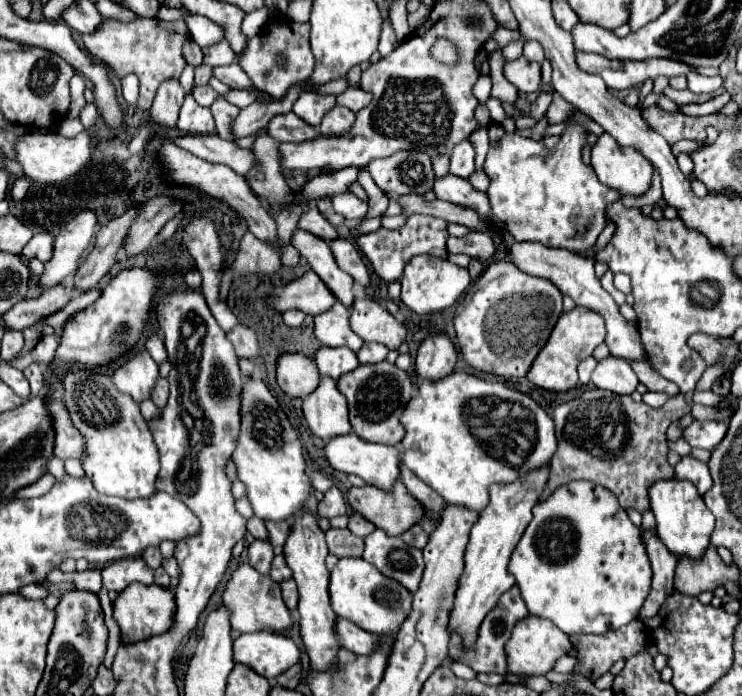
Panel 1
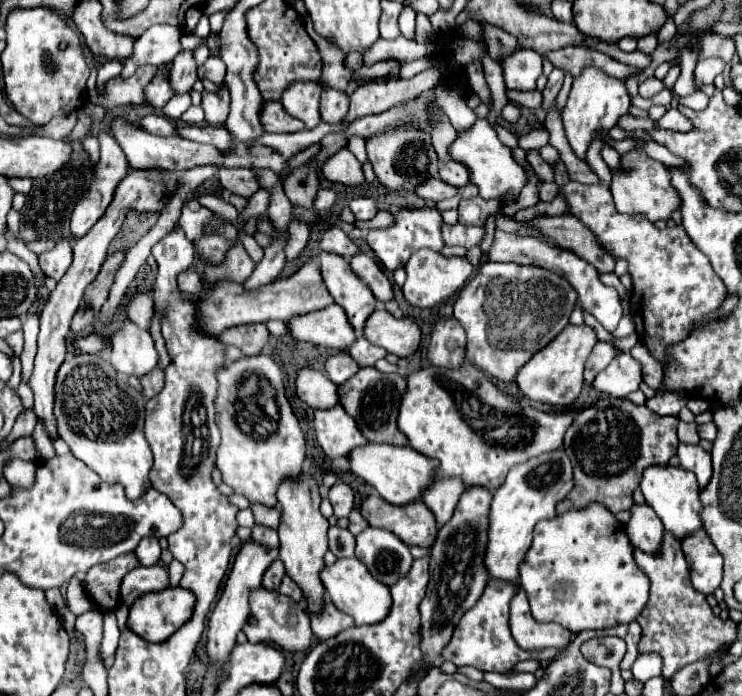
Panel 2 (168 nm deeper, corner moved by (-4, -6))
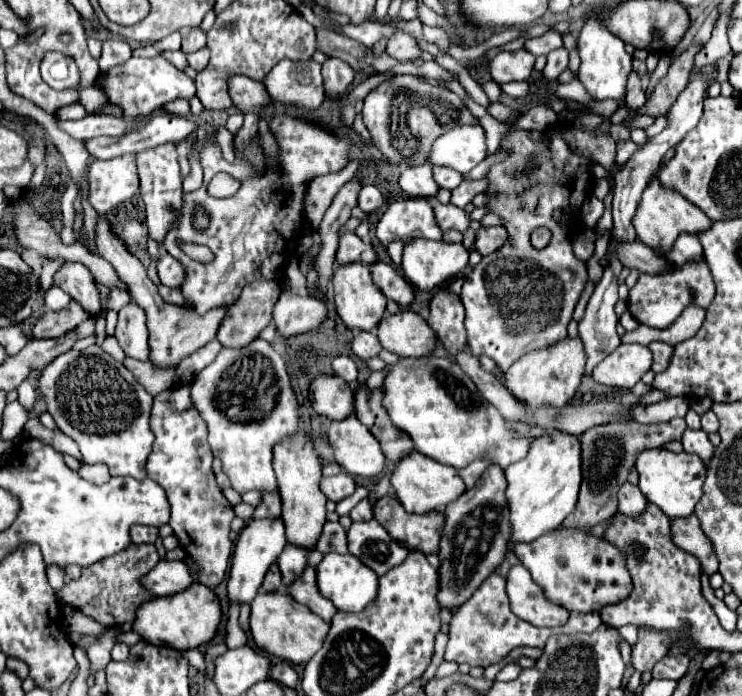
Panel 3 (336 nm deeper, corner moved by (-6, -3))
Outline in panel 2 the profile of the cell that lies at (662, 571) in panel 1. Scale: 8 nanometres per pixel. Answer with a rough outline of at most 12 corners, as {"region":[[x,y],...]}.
{"region":[[630,508],[626,534],[634,548],[660,554],[664,526],[656,512]]}

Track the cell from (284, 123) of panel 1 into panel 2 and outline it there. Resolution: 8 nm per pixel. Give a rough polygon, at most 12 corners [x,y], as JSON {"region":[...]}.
{"region":[[264,102],[266,132],[300,132],[304,124],[292,118],[280,102]]}

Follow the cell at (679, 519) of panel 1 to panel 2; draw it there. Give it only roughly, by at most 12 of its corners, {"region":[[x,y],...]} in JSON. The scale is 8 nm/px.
{"region":[[648,468],[642,494],[664,528],[684,540],[702,528],[696,476]]}

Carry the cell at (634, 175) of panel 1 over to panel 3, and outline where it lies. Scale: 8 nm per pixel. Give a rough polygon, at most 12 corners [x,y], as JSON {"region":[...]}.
{"region":[[654,179],[634,215],[640,243],[666,255],[712,221]]}

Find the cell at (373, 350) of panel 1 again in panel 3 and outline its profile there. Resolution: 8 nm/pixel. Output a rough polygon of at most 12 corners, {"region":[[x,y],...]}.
{"region":[[356,333],[352,351],[360,359],[380,353],[382,345],[374,333]]}

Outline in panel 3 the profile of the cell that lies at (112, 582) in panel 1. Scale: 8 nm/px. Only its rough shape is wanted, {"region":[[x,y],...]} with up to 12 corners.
{"region":[[162,559],[144,577],[158,597],[194,583],[182,561]]}

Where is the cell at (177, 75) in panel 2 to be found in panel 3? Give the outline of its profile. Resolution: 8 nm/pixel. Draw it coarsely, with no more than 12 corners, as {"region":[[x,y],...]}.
{"region":[[198,27],[182,39],[182,51],[206,47],[206,33]]}

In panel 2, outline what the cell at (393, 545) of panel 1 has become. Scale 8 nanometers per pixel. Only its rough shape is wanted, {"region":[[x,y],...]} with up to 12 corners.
{"region":[[388,530],[356,536],[356,558],[388,586],[412,568],[408,546]]}

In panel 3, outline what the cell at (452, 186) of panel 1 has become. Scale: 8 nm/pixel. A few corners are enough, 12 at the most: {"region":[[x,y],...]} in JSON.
{"region":[[428,163],[408,167],[398,185],[410,197],[438,193]]}

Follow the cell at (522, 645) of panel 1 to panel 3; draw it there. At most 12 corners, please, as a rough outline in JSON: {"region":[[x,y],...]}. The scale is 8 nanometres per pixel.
{"region":[[522,563],[510,567],[510,609],[536,627],[570,613],[546,599]]}

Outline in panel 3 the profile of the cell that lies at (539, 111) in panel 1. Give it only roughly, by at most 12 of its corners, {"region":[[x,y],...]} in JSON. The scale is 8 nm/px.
{"region":[[568,49],[548,53],[548,63],[542,71],[546,81],[556,81],[568,67]]}

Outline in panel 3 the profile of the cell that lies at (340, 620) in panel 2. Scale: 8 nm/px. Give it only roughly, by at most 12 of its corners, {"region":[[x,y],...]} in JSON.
{"region":[[316,569],[286,587],[294,601],[332,621],[336,607],[320,595]]}

